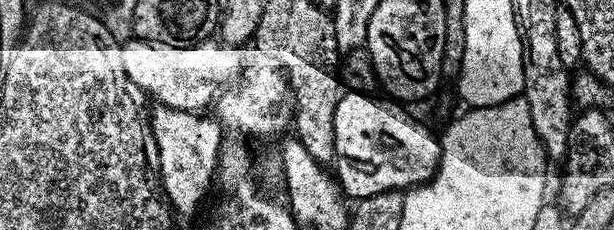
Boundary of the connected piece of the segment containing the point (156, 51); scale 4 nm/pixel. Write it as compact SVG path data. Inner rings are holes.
M132 38L122 45L122 63L125 66L126 75L141 91L152 96L163 107L178 109L186 112L201 112L202 108L208 108L219 98L224 88L235 82L236 76L241 72L240 53L226 43L220 42L217 38L207 39L190 47L162 46L160 44L148 43L143 39Z

